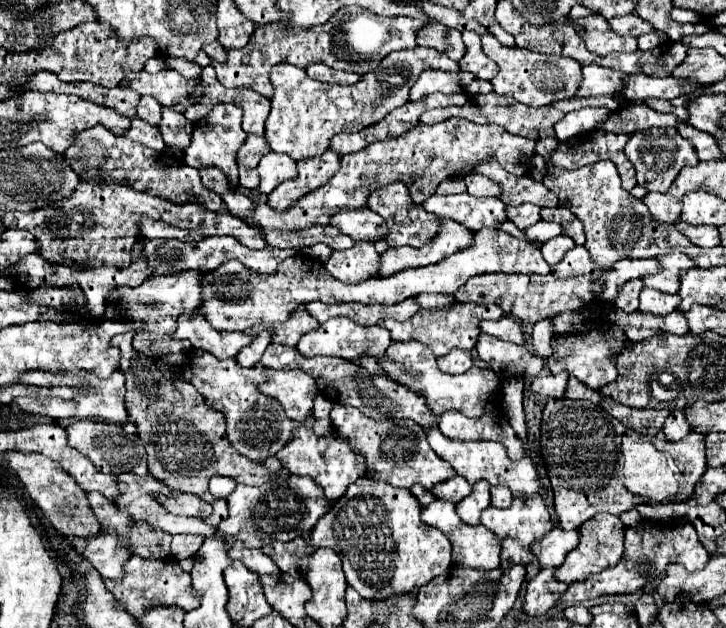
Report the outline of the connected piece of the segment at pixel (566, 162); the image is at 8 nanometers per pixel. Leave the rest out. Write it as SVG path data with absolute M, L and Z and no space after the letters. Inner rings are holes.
M593 129L583 135L577 135L575 139L559 143L559 147L551 155L551 165L563 169L575 169L595 163L599 159L609 159L615 163L623 179L623 189L631 191L637 185L637 181L635 181L635 169L631 167L631 161L623 153L627 141L629 141L627 133L615 135L609 131Z

